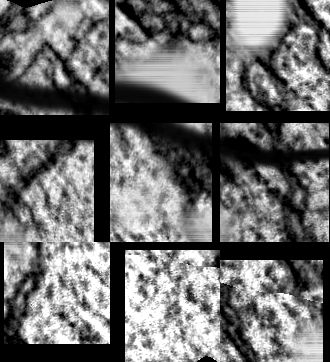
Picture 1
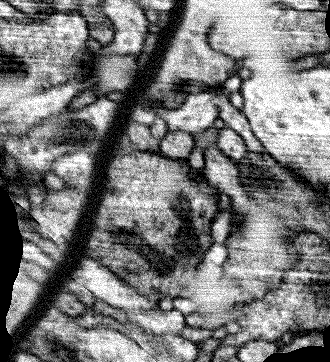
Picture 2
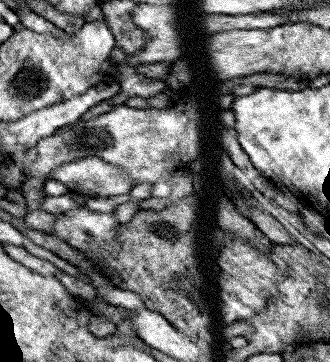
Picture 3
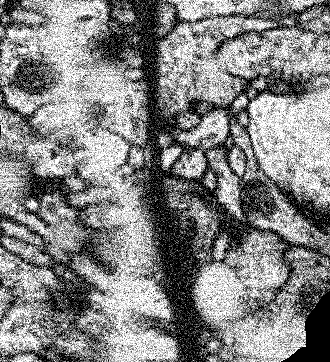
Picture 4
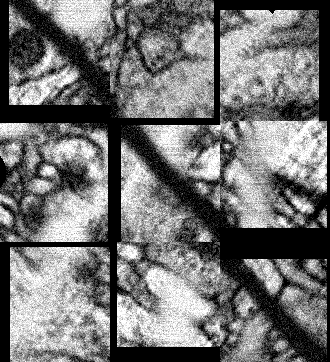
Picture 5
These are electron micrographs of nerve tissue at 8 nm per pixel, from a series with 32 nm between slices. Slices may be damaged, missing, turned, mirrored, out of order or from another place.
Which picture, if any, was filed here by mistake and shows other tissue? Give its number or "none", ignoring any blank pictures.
1

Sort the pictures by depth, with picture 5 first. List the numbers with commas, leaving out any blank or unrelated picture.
5, 3, 2, 4

